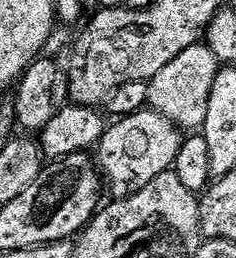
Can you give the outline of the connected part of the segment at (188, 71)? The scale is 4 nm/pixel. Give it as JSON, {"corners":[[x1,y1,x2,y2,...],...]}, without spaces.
{"corners":[[201,42,192,44,180,57,168,61,156,77,148,83,148,103,155,111,168,117,186,133,197,132,208,117,208,101,212,97,212,83,216,81,220,64,212,49]]}

